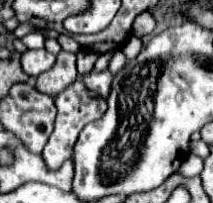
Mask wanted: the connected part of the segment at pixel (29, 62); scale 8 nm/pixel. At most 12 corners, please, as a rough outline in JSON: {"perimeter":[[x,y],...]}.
{"perimeter":[[41,50],[21,54],[23,72],[39,76],[53,68],[57,56]]}

